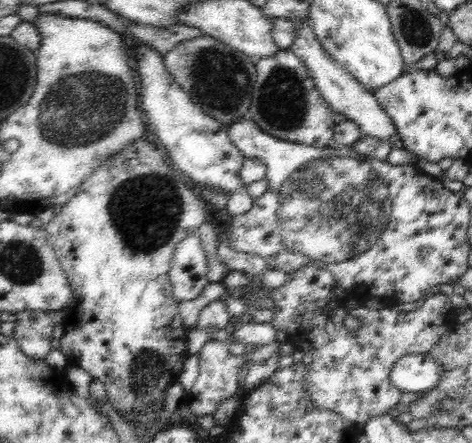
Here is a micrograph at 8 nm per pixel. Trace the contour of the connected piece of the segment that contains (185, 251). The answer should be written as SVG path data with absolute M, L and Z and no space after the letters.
M199 233L187 236L174 249L169 281L177 303L196 298L208 284L206 252L200 245Z

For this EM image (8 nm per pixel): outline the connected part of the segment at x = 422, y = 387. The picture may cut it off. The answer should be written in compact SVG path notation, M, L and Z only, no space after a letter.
M422 354L402 355L389 372L390 384L399 392L421 393L433 387L439 377L439 366Z

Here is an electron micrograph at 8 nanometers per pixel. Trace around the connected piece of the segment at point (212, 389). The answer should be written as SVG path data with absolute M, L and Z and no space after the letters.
M221 339L207 340L198 352L199 374L194 385L188 391L188 410L195 414L212 414L216 405L226 398L237 395L238 370L245 362L243 357L234 357L230 353L230 342Z

